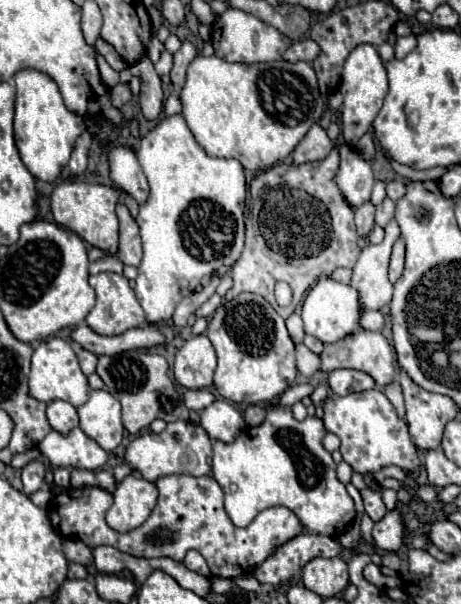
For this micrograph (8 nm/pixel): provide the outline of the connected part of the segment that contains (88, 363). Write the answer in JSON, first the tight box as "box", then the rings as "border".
{"box":[72,344,98,376],"border":[[[72,344],[72,346],[74,346],[74,352],[76,352],[78,360],[80,360],[80,368],[82,368],[82,372],[84,372],[86,376],[90,376],[90,374],[96,370],[98,356],[92,354],[92,352],[88,352],[88,350],[84,350],[84,348],[80,348],[78,344]]]}

